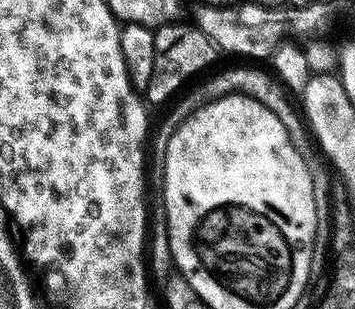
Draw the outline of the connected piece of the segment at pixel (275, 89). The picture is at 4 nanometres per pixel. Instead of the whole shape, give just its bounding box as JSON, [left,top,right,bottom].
[154,65,310,155]

